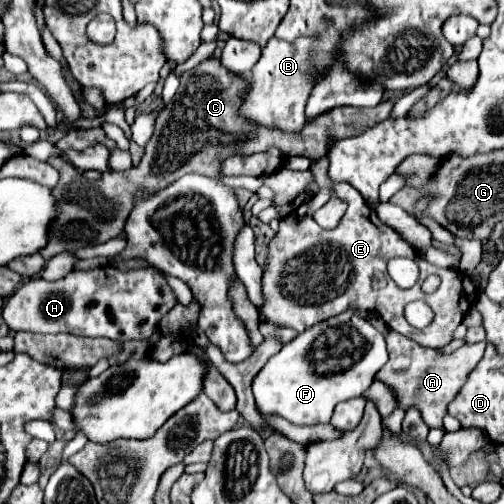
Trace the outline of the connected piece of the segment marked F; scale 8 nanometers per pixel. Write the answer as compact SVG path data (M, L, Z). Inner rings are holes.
M342 313L338 317L332 317L330 321L324 321L322 325L314 325L314 329L306 329L300 333L294 341L286 343L280 353L270 357L270 361L264 365L264 369L254 377L252 389L256 397L256 407L262 413L276 413L284 419L288 419L294 425L316 425L316 423L328 423L332 417L334 407L340 401L348 401L354 397L360 397L374 381L376 373L386 365L388 351L386 341L380 331L376 331L366 319L358 317L356 313ZM330 325L350 325L354 327L364 339L366 339L366 353L362 355L362 361L356 361L350 365L350 369L344 369L340 373L332 375L320 375L314 369L314 359L310 357L310 351L314 347L314 341L318 335L324 333Z

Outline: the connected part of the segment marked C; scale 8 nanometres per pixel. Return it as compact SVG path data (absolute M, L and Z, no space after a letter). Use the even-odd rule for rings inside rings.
M208 57L196 69L182 73L182 83L174 99L156 119L156 129L144 149L144 157L136 167L128 171L104 173L98 181L90 181L66 159L50 157L48 163L60 171L60 183L54 191L58 197L60 213L58 221L50 227L50 245L42 249L42 257L48 261L62 251L100 245L118 237L128 215L134 209L136 195L150 197L166 189L186 173L220 177L220 165L226 157L262 153L270 147L278 147L284 155L304 155L308 159L318 159L328 151L330 139L340 141L344 137L358 135L372 125L386 121L392 111L390 101L382 101L372 109L336 107L314 119L306 119L300 133L284 133L280 129L258 125L256 121L240 115L246 83L248 81L242 75L230 73L226 67L222 67L220 59L216 57Z

